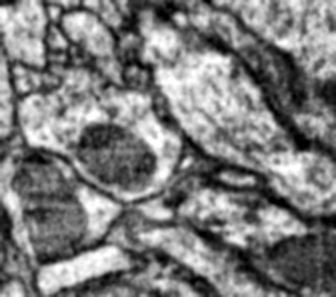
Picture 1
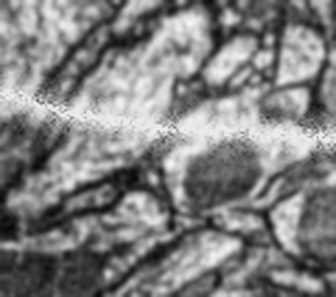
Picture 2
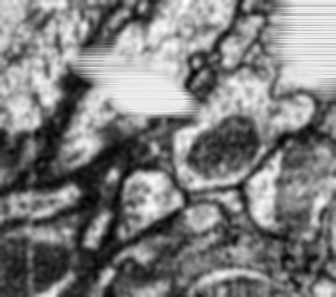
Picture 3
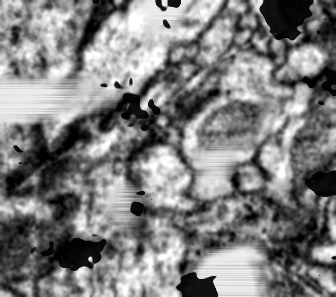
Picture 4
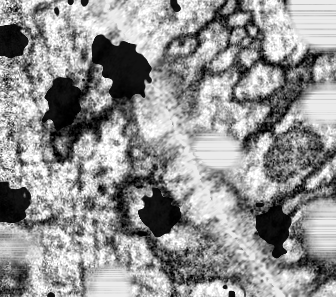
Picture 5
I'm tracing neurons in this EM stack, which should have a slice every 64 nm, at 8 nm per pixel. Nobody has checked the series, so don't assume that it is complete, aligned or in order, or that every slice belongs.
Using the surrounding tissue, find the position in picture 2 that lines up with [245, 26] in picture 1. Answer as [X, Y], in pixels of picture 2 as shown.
[81, 41]

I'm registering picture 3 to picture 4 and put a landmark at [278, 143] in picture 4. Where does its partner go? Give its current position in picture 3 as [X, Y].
[271, 160]

